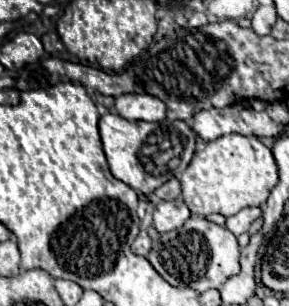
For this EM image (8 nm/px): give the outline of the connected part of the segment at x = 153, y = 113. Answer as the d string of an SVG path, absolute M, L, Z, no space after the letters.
M120 95L114 105L116 113L128 121L164 121L166 105L152 95Z

